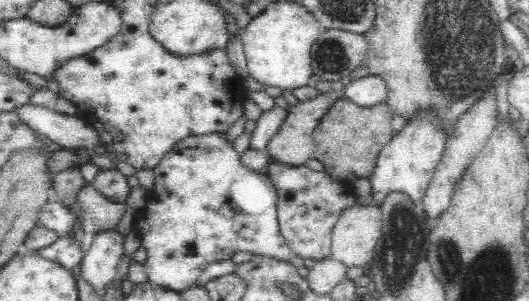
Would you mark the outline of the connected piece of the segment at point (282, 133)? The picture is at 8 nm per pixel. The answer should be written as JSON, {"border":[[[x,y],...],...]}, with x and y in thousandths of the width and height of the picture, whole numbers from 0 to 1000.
{"border":[[[639,306],[605,309],[595,326],[580,332],[577,339],[565,339],[563,346],[548,355],[544,382],[529,425],[510,455],[505,482],[505,515],[516,538],[526,545],[541,545],[543,551],[565,551],[575,548],[584,525],[592,525],[592,505],[597,495],[599,478],[592,462],[592,439],[597,425],[605,392],[616,379],[616,365],[624,365],[624,352],[643,332],[643,312]]]}

